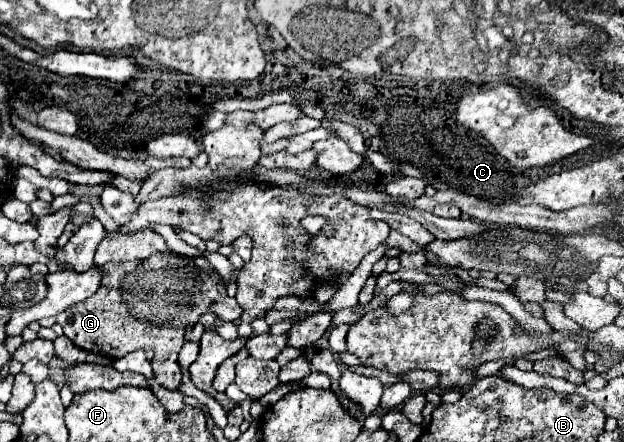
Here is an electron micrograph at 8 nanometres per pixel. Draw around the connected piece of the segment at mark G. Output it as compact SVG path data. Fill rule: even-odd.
M156 252L150 256L150 260L136 260L136 262L108 262L102 266L102 286L98 292L78 304L72 304L68 310L60 312L56 316L56 322L64 328L64 334L82 350L106 354L110 358L122 358L128 352L150 348L154 352L152 365L155 380L168 388L174 390L180 386L182 380L182 368L178 366L178 352L184 344L184 330L188 324L196 324L202 314L216 314L224 322L234 322L242 316L242 308L234 298L226 294L226 286L216 270L202 270L196 266L194 256L184 254L164 254Z

